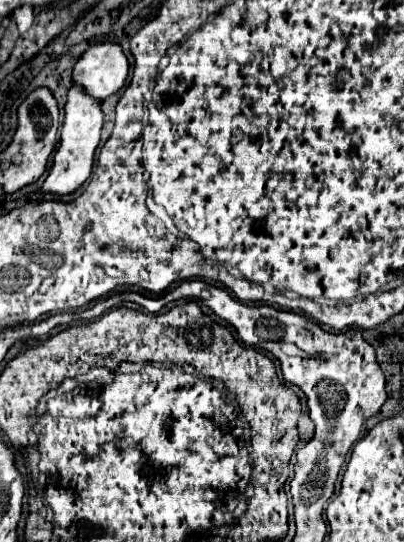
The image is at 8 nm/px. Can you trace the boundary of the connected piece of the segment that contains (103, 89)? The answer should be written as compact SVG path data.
M96 43L88 51L84 51L74 65L74 83L82 85L92 97L100 101L116 93L126 83L126 77L128 77L128 59L122 51L122 45L118 43Z

